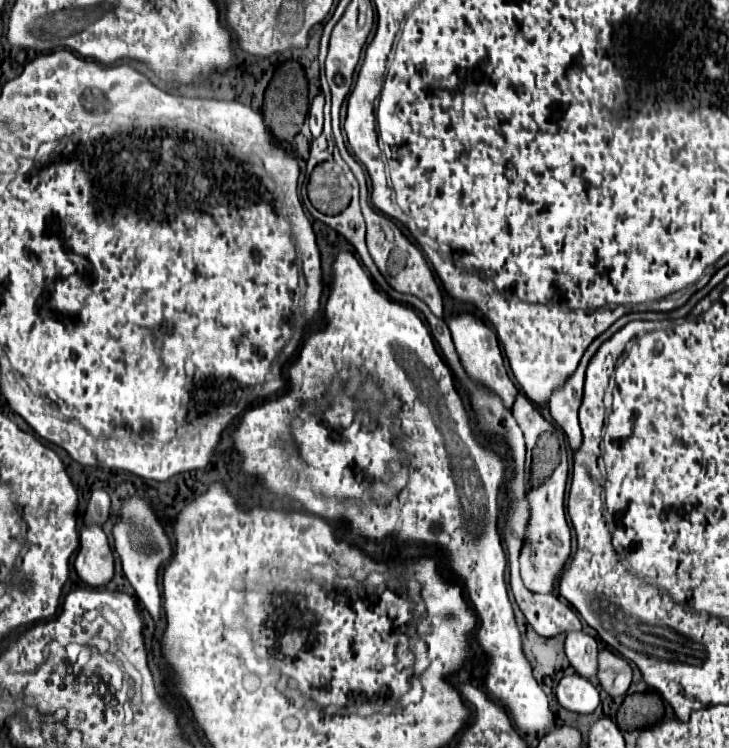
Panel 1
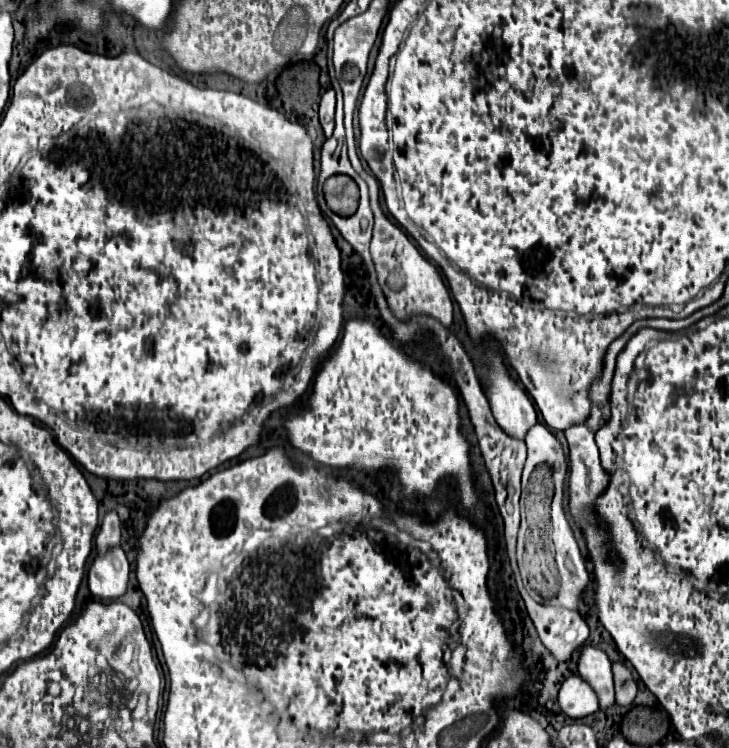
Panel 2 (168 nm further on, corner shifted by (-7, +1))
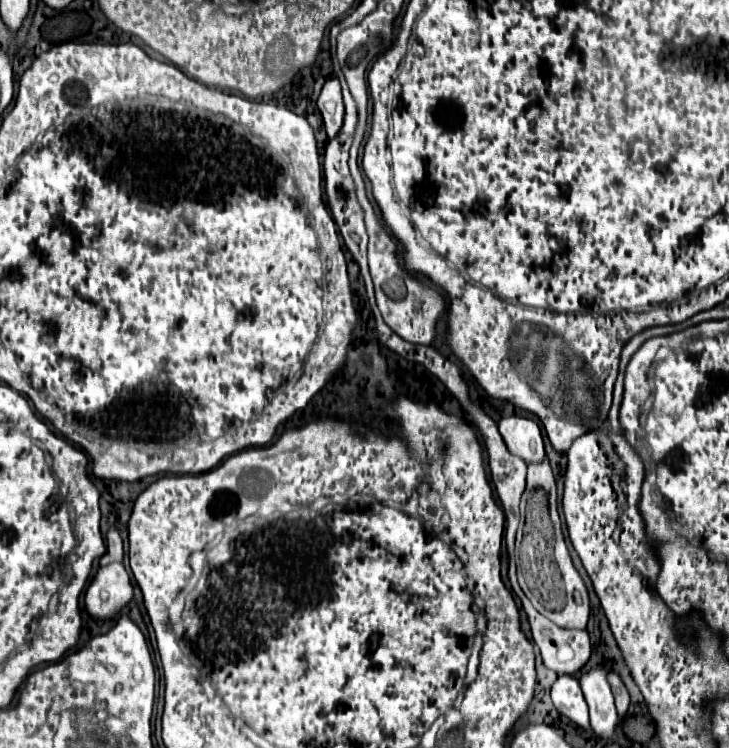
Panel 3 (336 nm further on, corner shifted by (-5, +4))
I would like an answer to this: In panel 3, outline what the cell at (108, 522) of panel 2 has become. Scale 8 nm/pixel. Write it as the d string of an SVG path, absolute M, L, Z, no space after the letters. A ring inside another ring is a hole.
M110 529L106 535L106 553L100 559L100 565L110 565L114 561L122 561L124 551L122 551L122 539L116 529Z

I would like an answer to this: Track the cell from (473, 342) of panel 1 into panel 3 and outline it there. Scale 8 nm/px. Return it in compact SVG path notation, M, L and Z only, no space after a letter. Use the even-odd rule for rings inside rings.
M512 415L504 417L498 427L508 451L512 455L518 455L526 465L532 465L534 461L542 461L542 457L546 457L542 435L534 421Z

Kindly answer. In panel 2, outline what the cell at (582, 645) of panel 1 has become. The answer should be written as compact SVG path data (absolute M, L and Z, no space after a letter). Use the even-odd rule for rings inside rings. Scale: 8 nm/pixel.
M586 644L580 650L578 672L580 676L596 690L600 698L600 708L608 708L614 704L614 686L612 686L612 670L610 660L604 650Z

